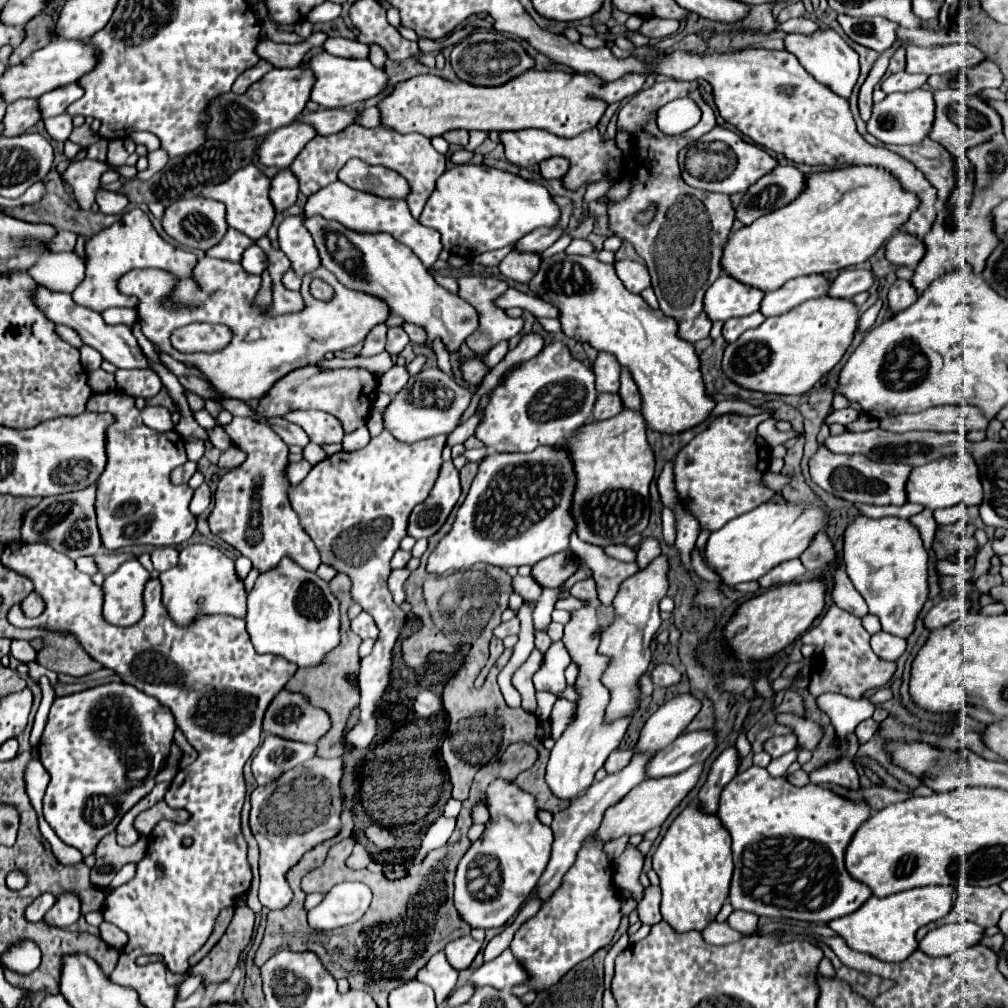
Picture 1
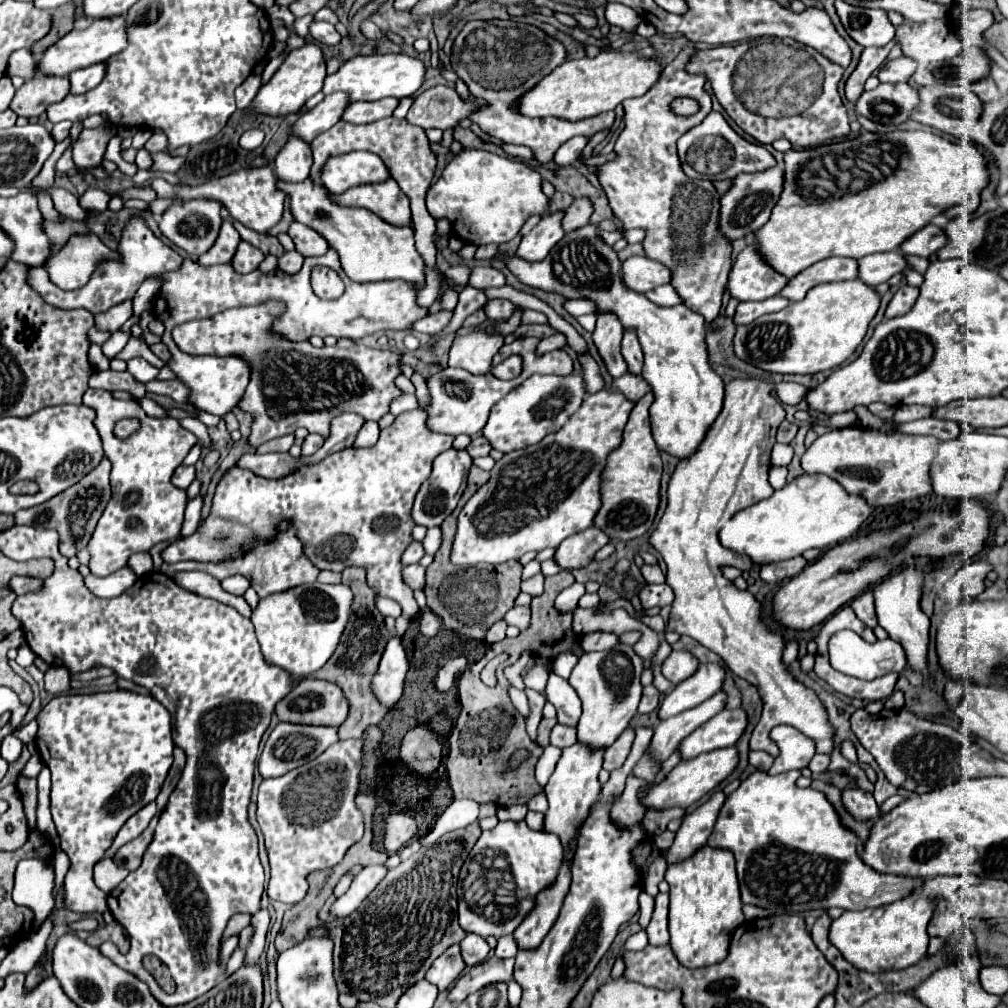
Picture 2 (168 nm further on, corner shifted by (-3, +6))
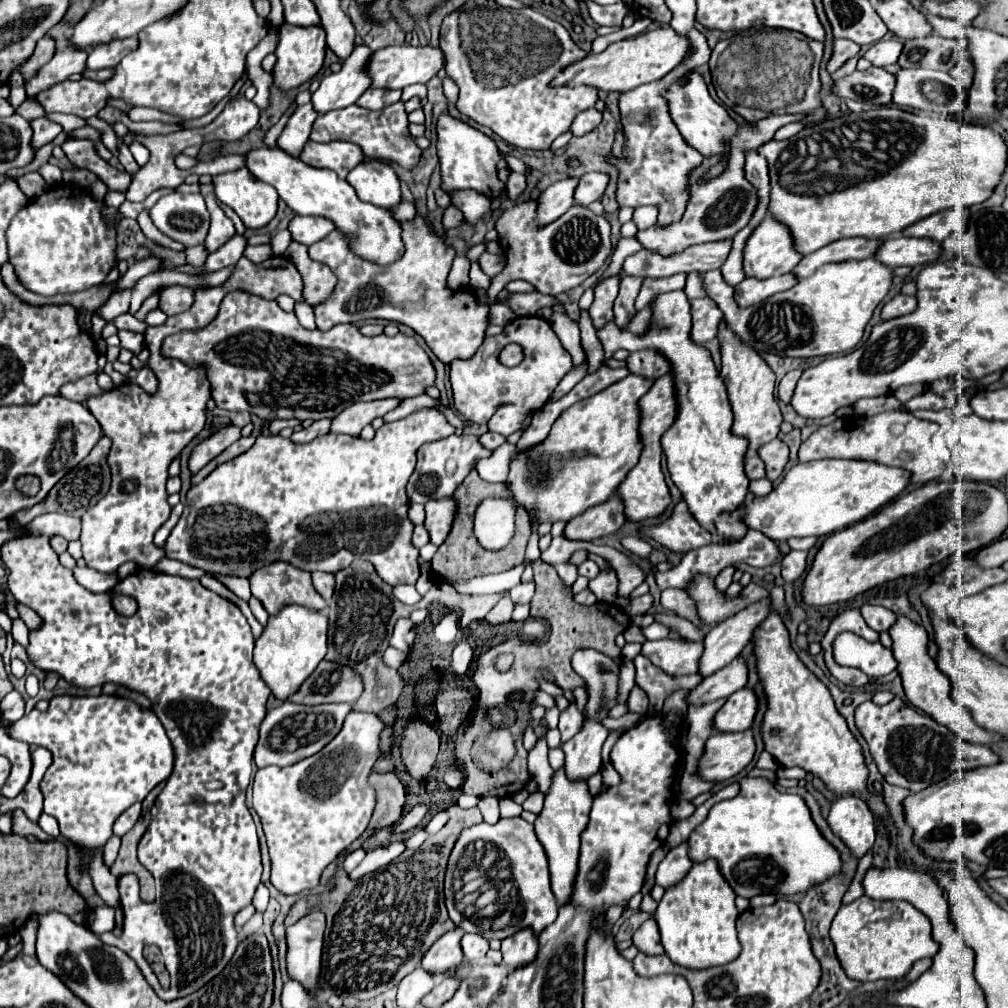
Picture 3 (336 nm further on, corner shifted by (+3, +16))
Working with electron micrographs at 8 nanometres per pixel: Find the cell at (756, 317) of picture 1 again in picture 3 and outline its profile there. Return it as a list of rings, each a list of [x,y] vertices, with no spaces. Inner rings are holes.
[[[793,274],[775,276],[775,278],[767,278],[767,280],[745,278],[735,288],[735,302],[741,308],[747,308],[747,306],[753,306],[753,304],[777,294],[777,292],[785,292],[785,290],[789,290],[795,284],[797,284],[797,278]]]

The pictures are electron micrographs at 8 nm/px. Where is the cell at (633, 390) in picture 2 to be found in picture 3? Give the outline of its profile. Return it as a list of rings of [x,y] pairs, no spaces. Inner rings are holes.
[[[641,350],[641,352],[633,352],[627,358],[627,370],[631,374],[645,376],[647,380],[657,380],[669,372],[669,362],[653,350]]]

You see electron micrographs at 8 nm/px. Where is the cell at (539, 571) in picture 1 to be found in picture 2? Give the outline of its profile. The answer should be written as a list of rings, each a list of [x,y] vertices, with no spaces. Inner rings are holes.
[[[589,526],[587,530],[573,534],[571,538],[565,538],[555,552],[555,560],[565,570],[583,568],[593,560],[595,552],[603,548],[607,542],[611,542],[607,534],[595,530],[595,526]]]

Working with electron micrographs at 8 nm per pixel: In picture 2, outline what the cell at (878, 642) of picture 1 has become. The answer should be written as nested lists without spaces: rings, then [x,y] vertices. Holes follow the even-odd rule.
[[[842,630],[831,636],[829,656],[831,656],[831,666],[837,668],[837,672],[843,672],[847,676],[855,676],[859,680],[875,680],[875,678],[889,674],[889,672],[899,674],[907,664],[905,652],[895,640],[887,638],[887,640],[877,640],[874,644],[870,644],[850,630]]]

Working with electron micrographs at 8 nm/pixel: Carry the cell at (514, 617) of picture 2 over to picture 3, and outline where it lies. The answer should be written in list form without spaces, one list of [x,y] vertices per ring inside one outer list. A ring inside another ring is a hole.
[[[529,582],[529,584],[519,584],[515,588],[509,590],[509,596],[515,604],[529,604],[531,598],[533,598],[533,590],[535,590],[535,584]]]

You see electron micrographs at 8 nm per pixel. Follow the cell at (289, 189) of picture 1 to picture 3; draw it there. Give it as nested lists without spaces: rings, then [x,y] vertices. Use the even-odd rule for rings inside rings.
[[[311,104],[299,106],[293,112],[293,116],[289,118],[281,136],[277,138],[277,148],[281,148],[283,152],[287,152],[293,158],[299,158],[303,146],[309,140],[309,132],[311,132],[311,126],[313,126],[315,118],[317,118],[317,112],[313,110]]]

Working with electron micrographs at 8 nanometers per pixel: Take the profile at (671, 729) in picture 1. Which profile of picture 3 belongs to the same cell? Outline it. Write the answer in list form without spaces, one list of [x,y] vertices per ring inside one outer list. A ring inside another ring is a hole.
[[[771,600],[751,604],[749,608],[741,610],[737,616],[713,626],[703,638],[705,652],[699,660],[697,674],[701,678],[707,678],[717,670],[725,668],[733,658],[737,658],[741,650],[749,644],[753,626],[765,620],[769,606],[771,606]]]

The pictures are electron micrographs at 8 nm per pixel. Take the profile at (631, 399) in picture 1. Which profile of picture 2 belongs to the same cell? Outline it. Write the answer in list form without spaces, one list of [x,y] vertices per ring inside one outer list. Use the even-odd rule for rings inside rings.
[[[623,330],[623,348],[621,348],[621,354],[623,354],[625,362],[629,364],[629,372],[641,374],[643,352],[641,352],[641,346],[639,346],[635,330]]]

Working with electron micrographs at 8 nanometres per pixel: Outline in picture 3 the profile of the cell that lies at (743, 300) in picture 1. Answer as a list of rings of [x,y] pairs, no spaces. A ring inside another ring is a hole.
[[[765,216],[743,248],[745,276],[757,280],[789,274],[799,260],[801,254],[793,250],[789,230],[771,216]]]

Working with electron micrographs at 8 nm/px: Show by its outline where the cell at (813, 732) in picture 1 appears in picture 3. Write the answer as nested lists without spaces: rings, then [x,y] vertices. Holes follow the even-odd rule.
[[[893,698],[885,706],[863,702],[855,710],[855,726],[867,740],[869,752],[885,782],[911,792],[919,792],[957,770],[971,770],[999,762],[999,756],[993,754],[989,746],[963,742],[955,732],[937,724],[927,714],[917,712],[901,698]]]

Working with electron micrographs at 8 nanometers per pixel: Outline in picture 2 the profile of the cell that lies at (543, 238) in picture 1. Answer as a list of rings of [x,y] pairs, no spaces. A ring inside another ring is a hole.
[[[577,198],[577,200],[573,200],[571,208],[567,208],[567,214],[563,218],[565,232],[577,230],[577,228],[589,224],[591,214],[593,214],[593,202],[589,198]]]

